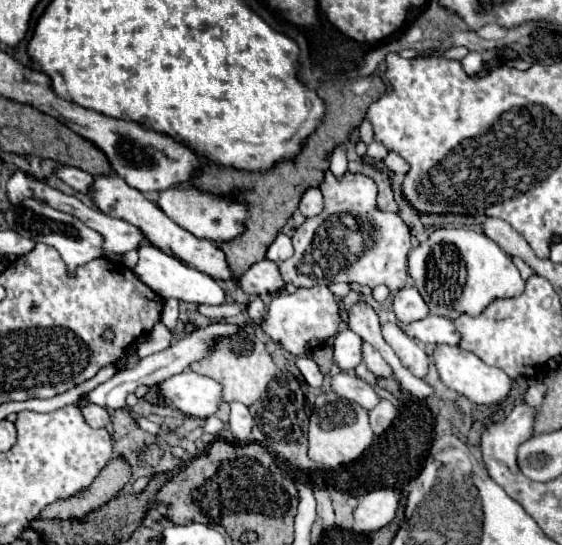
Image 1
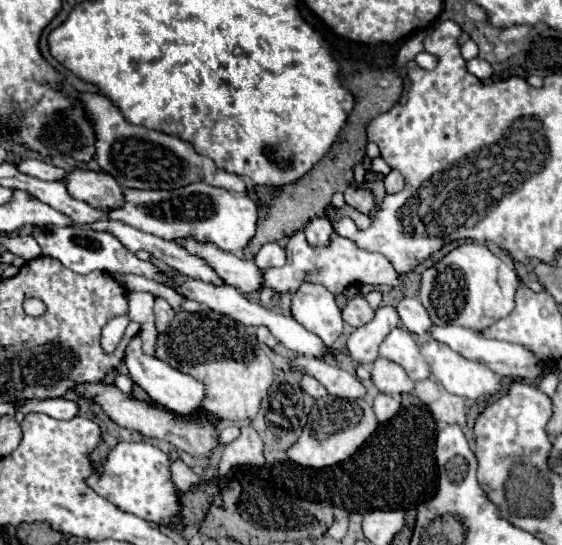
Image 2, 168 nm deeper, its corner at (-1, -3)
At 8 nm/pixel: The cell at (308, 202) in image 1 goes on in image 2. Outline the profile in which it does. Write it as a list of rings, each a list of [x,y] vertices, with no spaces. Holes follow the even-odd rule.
[[[314,216],[306,222],[304,226],[304,234],[306,234],[306,240],[308,244],[316,246],[316,244],[326,244],[328,238],[330,238],[330,232],[332,232],[332,226],[328,222],[326,216]]]

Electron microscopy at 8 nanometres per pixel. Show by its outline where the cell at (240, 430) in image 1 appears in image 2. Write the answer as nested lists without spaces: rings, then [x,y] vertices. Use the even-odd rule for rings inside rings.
[[[244,424],[240,426],[240,436],[224,448],[220,460],[220,480],[228,478],[232,474],[232,468],[236,466],[262,466],[262,464],[264,464],[262,440],[252,426]]]

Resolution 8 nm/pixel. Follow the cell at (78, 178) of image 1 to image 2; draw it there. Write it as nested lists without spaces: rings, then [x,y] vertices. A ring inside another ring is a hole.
[[[24,160],[18,164],[18,170],[28,174],[28,176],[34,176],[34,178],[40,178],[40,180],[58,180],[58,182],[64,182],[68,172],[64,168],[58,168],[54,164],[48,164],[44,160]]]

